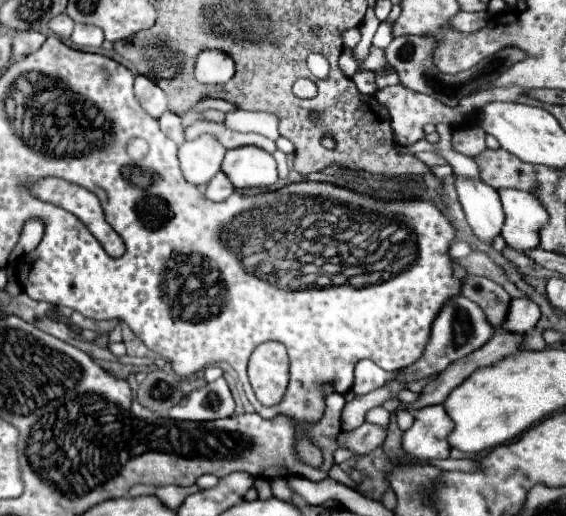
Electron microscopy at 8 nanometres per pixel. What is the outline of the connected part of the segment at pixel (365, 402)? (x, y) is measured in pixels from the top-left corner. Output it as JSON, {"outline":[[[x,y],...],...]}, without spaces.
{"outline":[[[378,388],[366,396],[356,396],[354,400],[346,402],[346,406],[342,408],[342,430],[354,430],[364,422],[364,414],[374,408],[374,406],[382,406],[384,400],[390,398],[388,388]]]}

